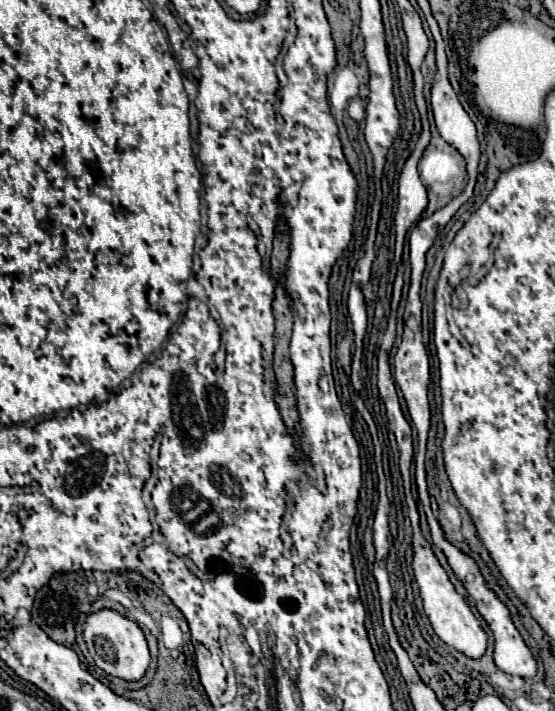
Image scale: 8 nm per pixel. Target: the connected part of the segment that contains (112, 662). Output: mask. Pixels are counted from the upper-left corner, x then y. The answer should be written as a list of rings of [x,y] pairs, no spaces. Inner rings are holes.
[[[102,608],[98,612],[88,614],[82,634],[86,640],[88,652],[94,658],[98,668],[102,668],[104,672],[108,672],[112,676],[124,678],[124,680],[140,680],[144,676],[144,672],[150,664],[150,652],[148,652],[146,636],[134,620],[130,620],[128,616],[124,616],[116,610]]]

